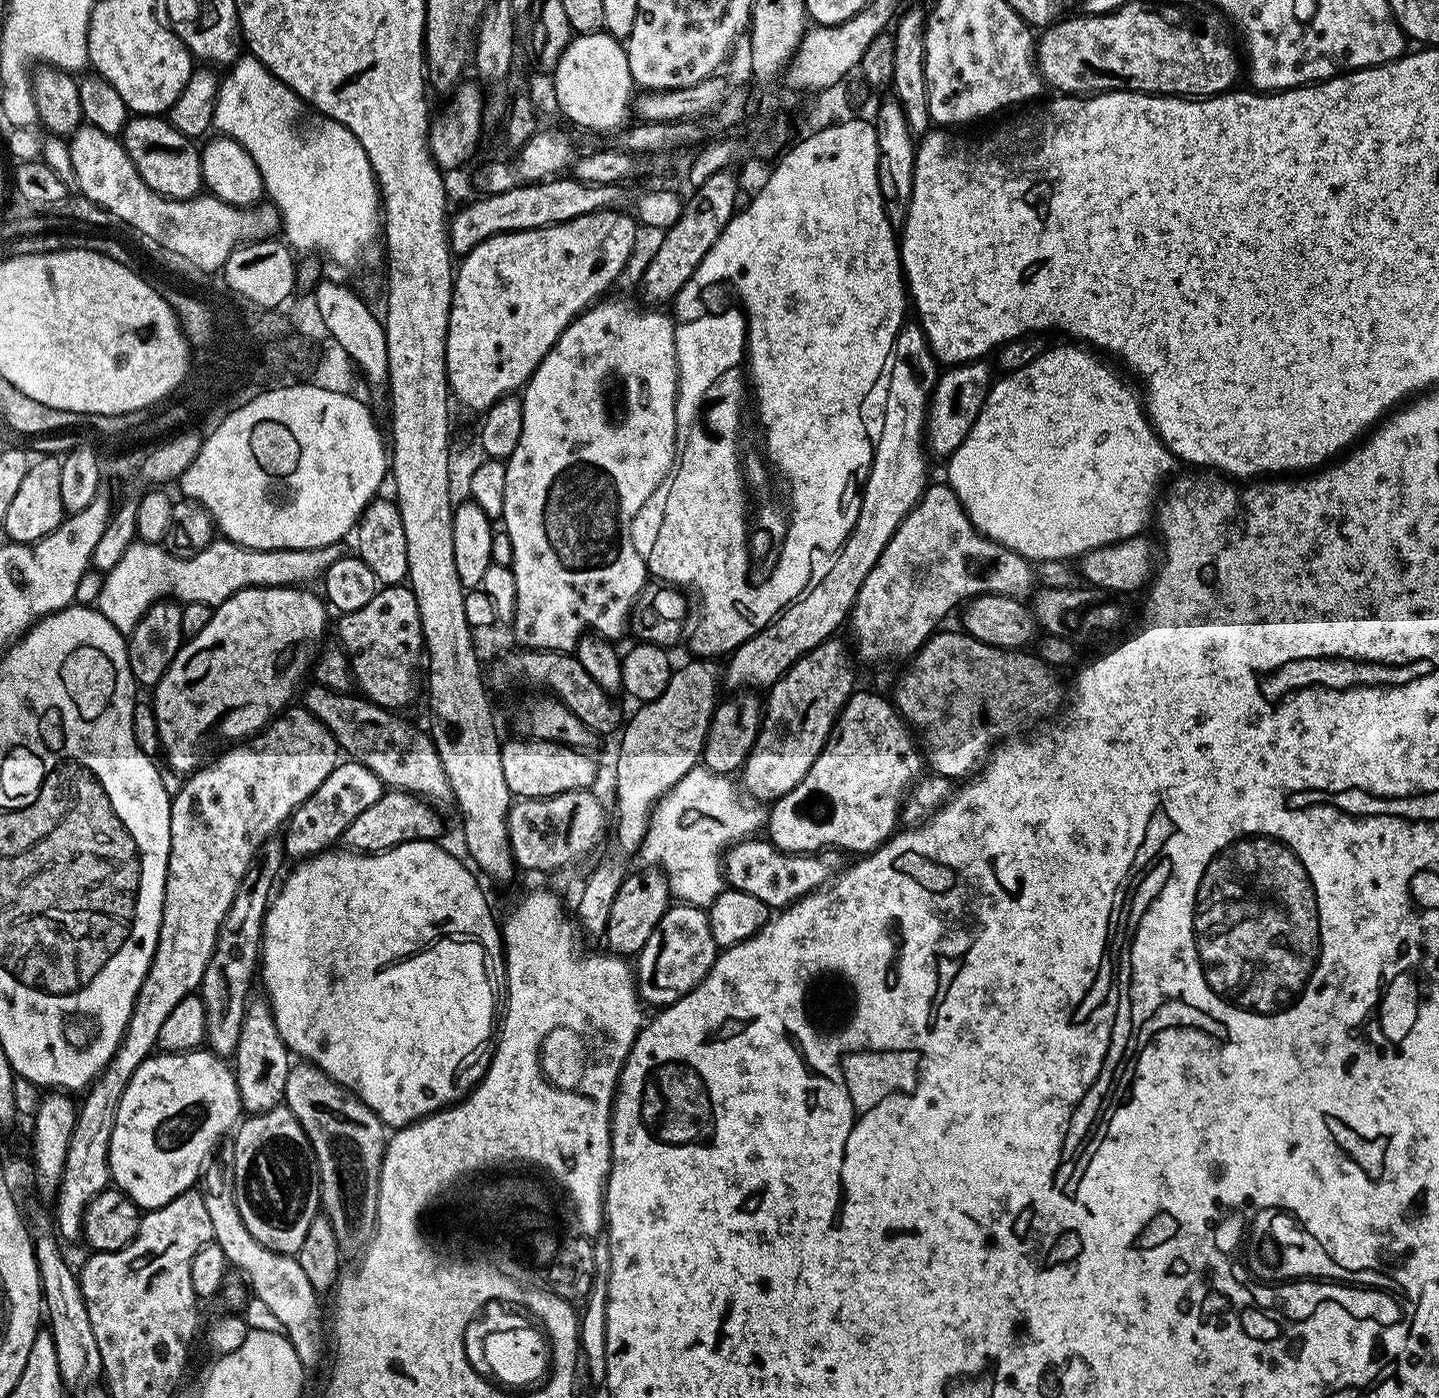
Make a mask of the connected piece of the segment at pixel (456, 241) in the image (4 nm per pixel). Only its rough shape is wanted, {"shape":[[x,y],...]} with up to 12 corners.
{"shape":[[539,180],[451,217],[456,254],[629,206],[624,184]]}

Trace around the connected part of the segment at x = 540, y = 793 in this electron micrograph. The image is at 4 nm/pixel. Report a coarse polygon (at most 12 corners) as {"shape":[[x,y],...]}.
{"shape":[[505,739],[513,797],[593,787],[596,760],[555,740]]}

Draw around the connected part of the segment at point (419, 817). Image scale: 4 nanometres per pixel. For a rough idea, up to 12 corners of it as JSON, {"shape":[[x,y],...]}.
{"shape":[[385,791],[342,840],[354,852],[384,852],[436,840],[444,824],[412,792]]}

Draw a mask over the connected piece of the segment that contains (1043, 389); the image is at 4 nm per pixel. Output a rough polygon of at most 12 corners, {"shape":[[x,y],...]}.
{"shape":[[1099,355],[993,383],[947,461],[1029,562],[1141,535],[1172,453]]}

